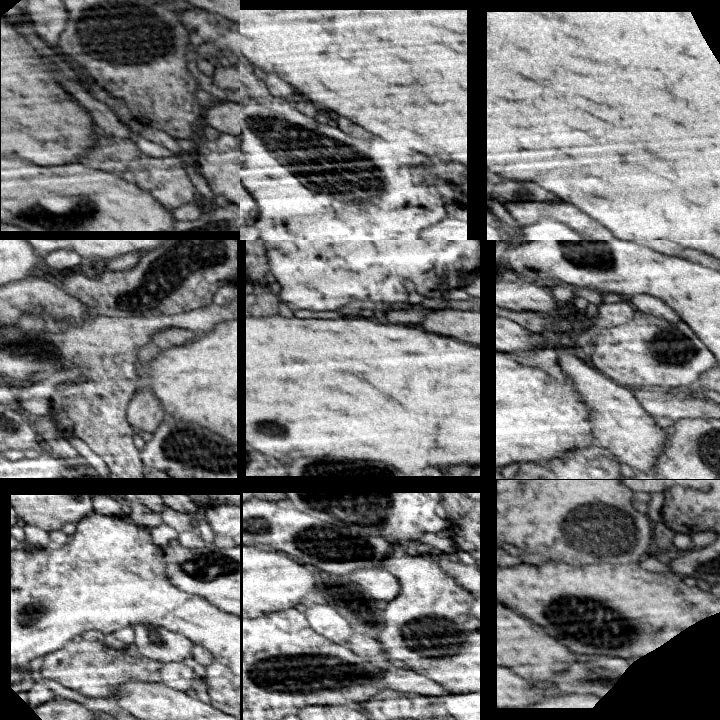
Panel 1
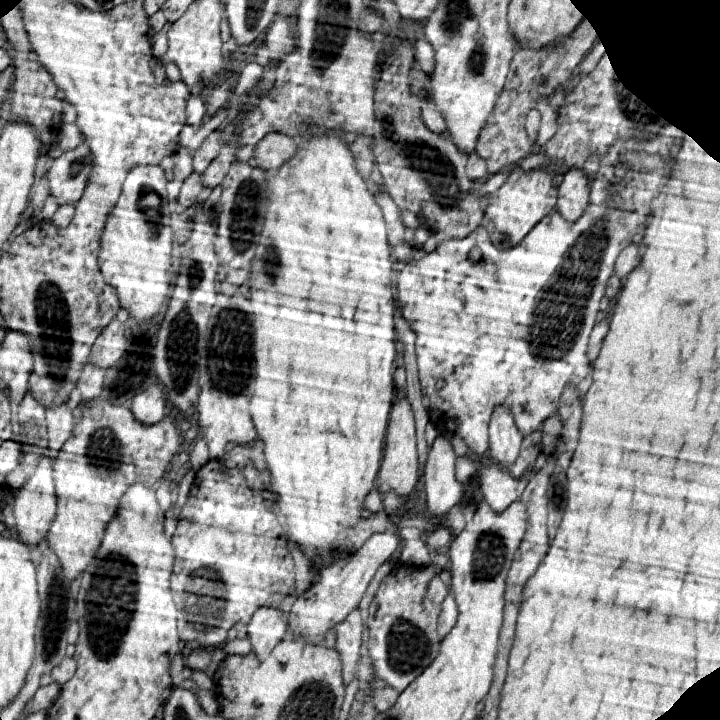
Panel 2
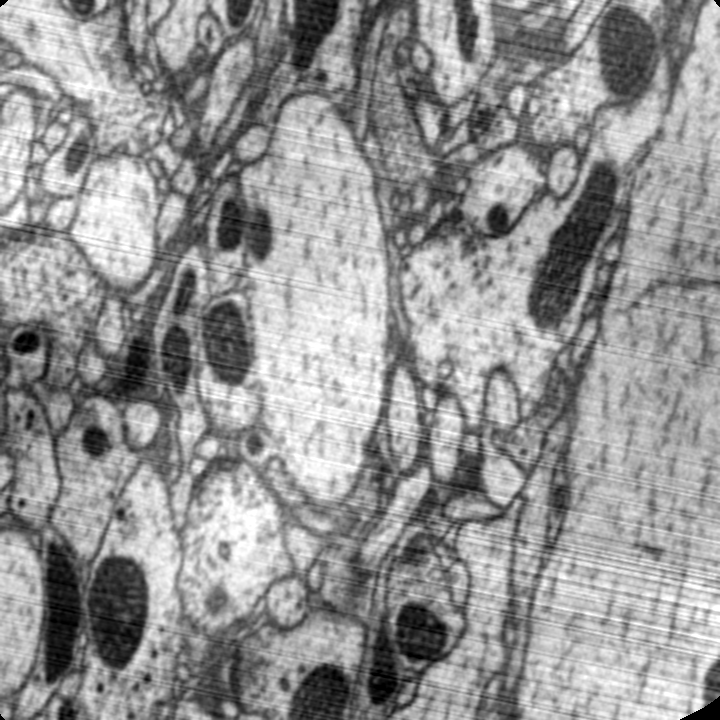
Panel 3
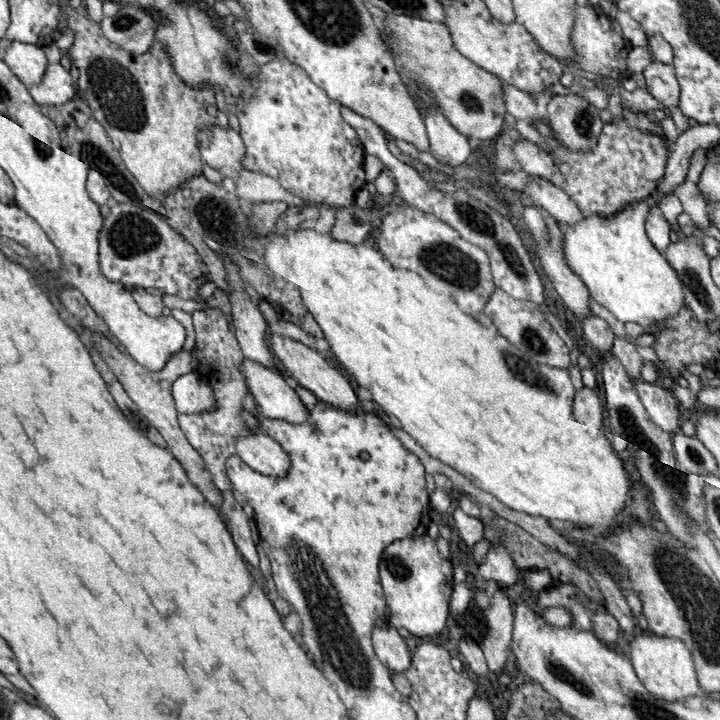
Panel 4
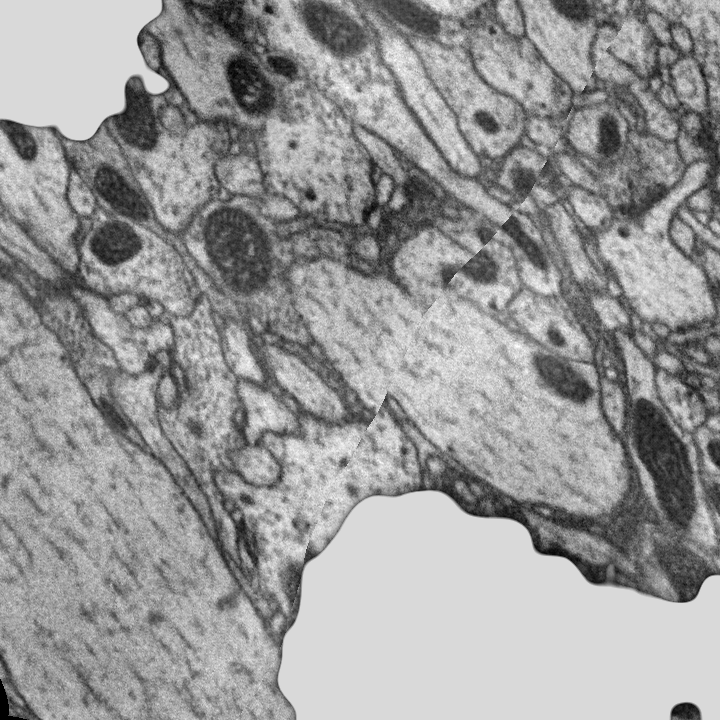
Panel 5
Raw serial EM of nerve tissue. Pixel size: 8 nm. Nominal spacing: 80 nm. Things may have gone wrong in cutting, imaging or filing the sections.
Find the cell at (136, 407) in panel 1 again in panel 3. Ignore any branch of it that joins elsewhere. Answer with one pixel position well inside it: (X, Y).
(247, 147)

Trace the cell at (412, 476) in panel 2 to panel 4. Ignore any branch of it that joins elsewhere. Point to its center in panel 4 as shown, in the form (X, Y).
(311, 371)

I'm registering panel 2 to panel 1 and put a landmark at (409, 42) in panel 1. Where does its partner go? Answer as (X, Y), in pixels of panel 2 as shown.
(693, 384)

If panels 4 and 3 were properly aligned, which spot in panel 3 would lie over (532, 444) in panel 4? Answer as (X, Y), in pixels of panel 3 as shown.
(314, 190)

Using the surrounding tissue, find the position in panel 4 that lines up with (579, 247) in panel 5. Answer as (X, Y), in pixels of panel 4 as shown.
(559, 251)

